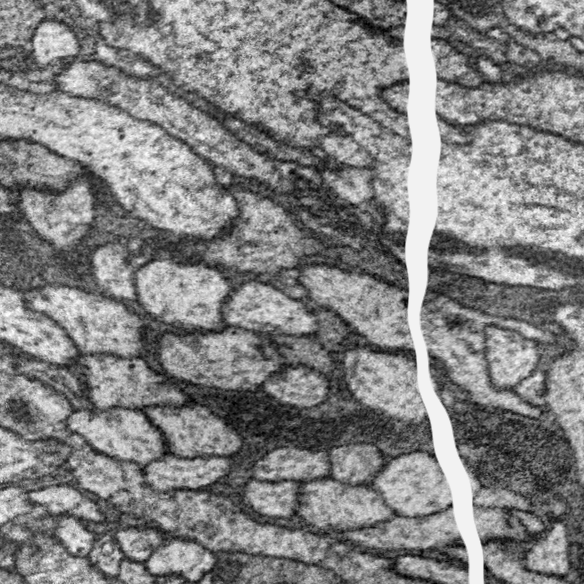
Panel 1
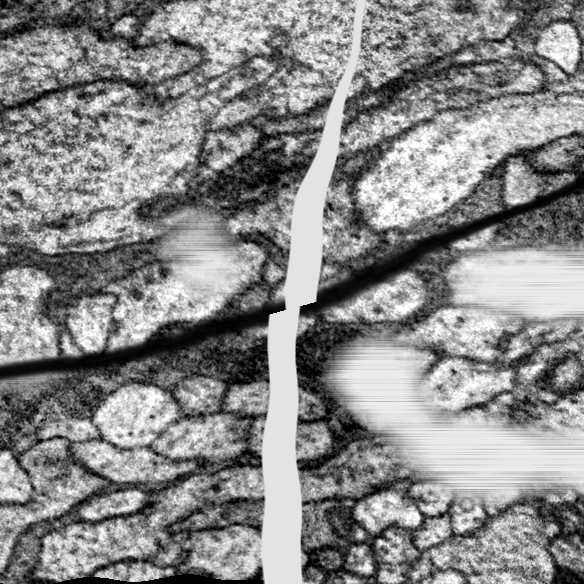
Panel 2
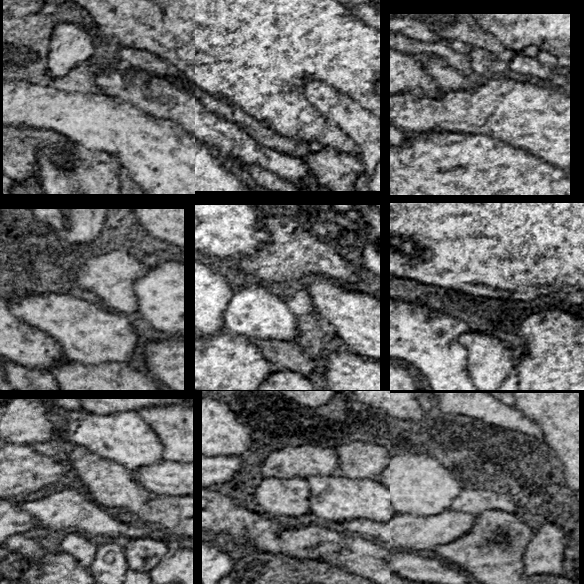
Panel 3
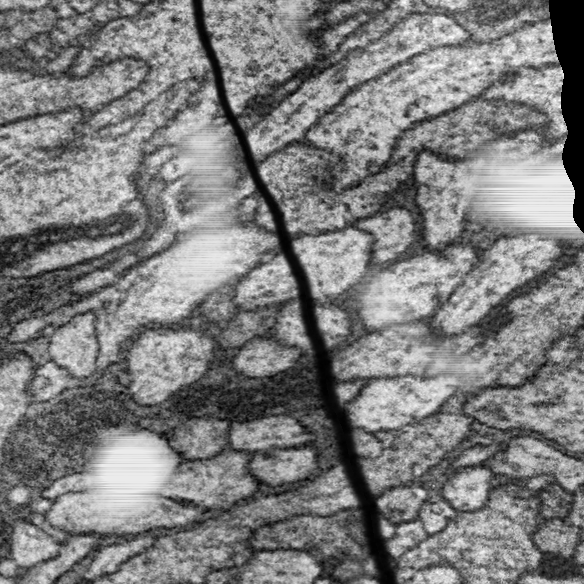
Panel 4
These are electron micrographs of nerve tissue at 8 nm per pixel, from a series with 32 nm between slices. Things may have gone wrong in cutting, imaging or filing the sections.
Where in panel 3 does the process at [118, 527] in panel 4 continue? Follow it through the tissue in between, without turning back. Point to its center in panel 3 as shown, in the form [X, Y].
[407, 532]

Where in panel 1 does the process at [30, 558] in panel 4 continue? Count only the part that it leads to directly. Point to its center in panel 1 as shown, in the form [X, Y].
[550, 557]

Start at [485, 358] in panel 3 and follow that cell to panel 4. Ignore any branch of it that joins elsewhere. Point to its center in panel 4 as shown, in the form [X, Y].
[74, 346]

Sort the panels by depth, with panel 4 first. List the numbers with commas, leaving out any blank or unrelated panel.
4, 1, 2, 3

